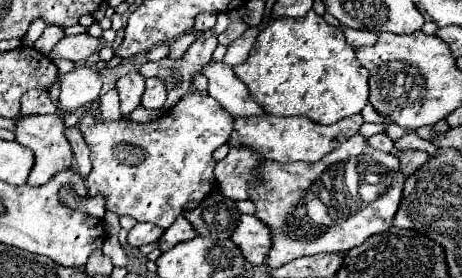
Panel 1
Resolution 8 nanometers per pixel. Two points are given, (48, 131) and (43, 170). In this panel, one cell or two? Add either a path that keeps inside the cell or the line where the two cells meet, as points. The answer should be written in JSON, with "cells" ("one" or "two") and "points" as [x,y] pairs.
{"cells":"one","points":[[40,150]]}

